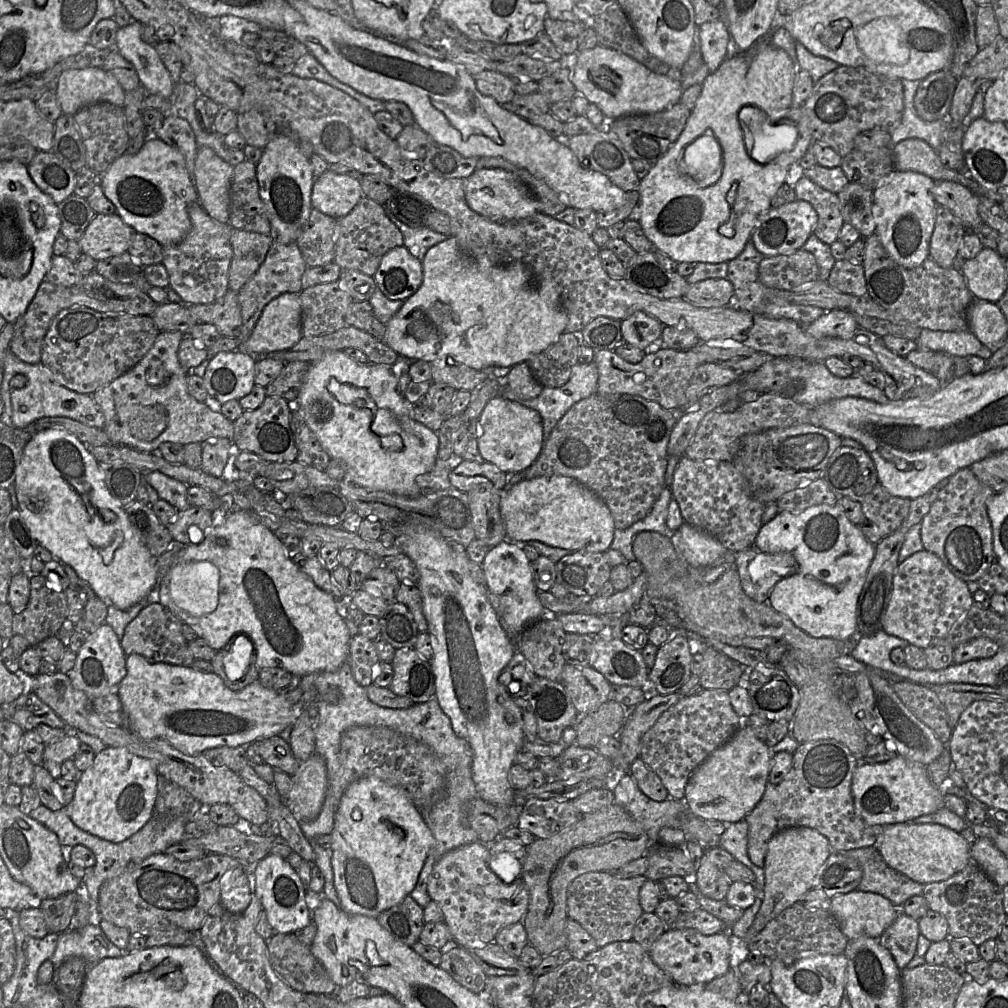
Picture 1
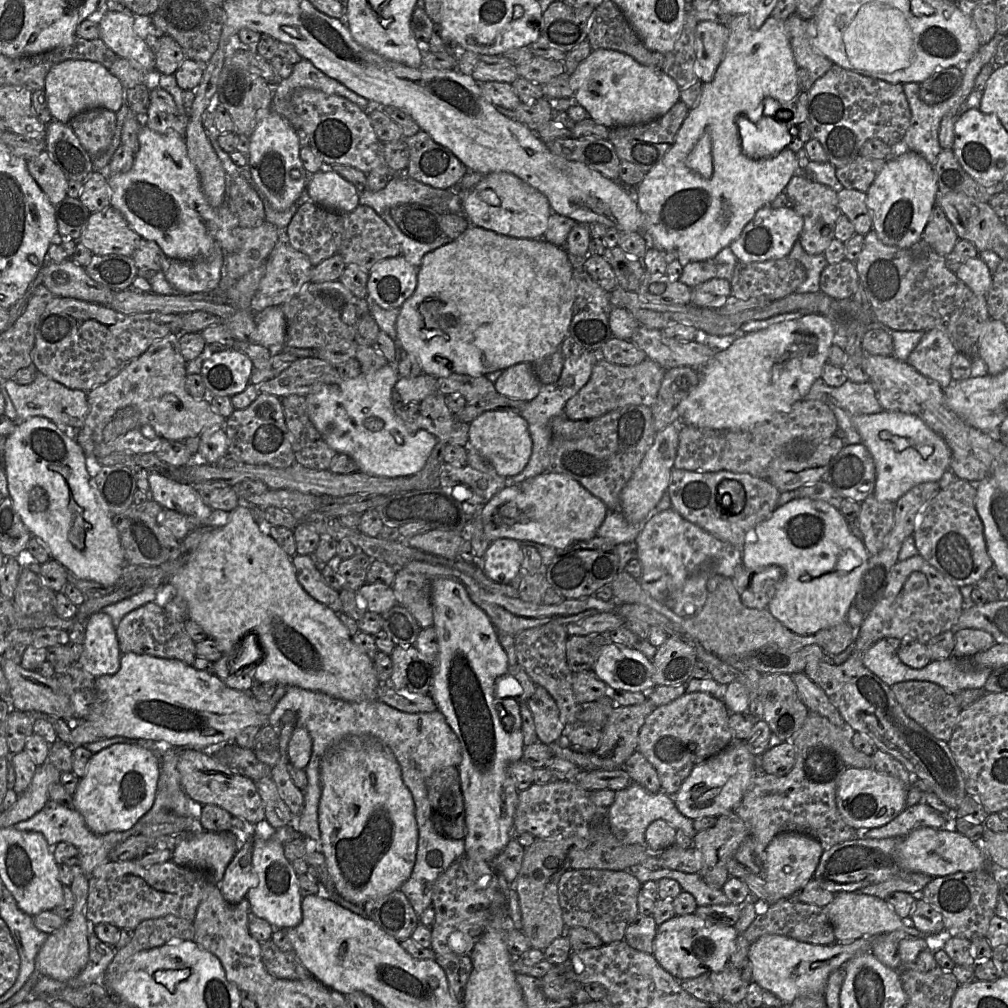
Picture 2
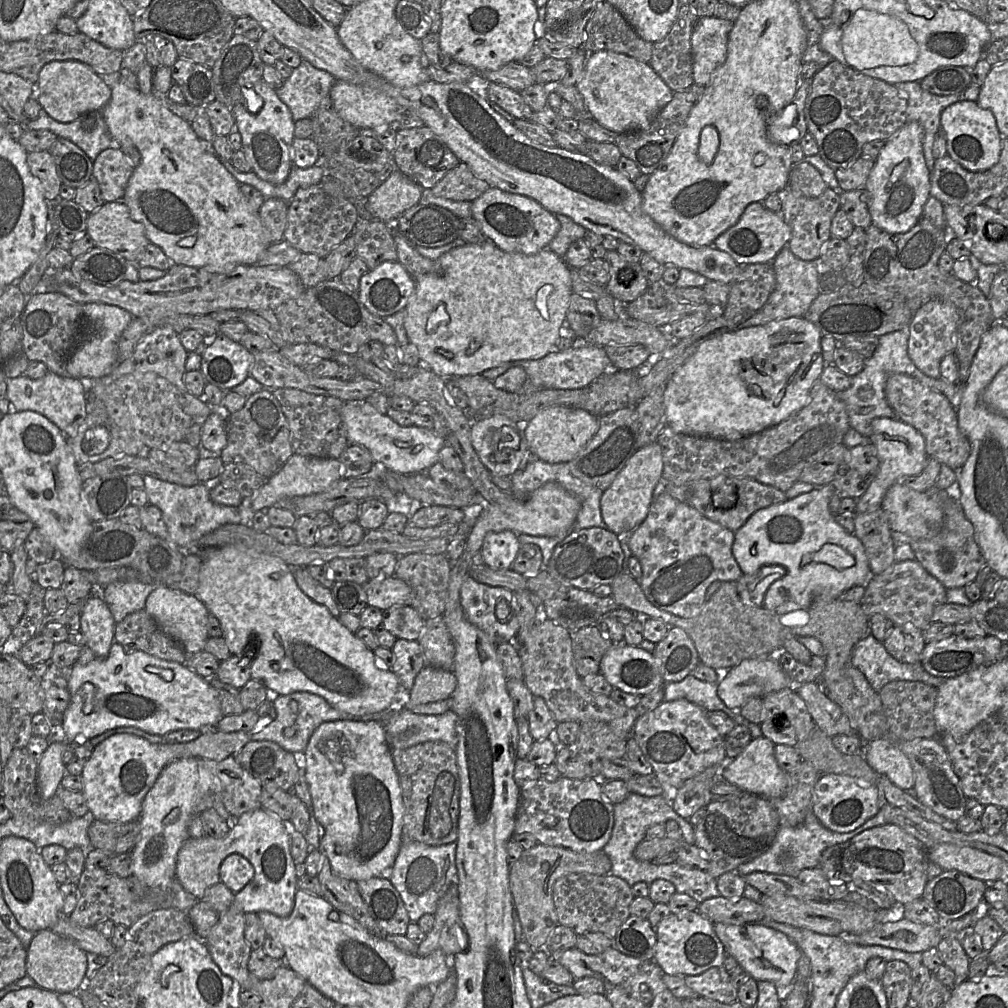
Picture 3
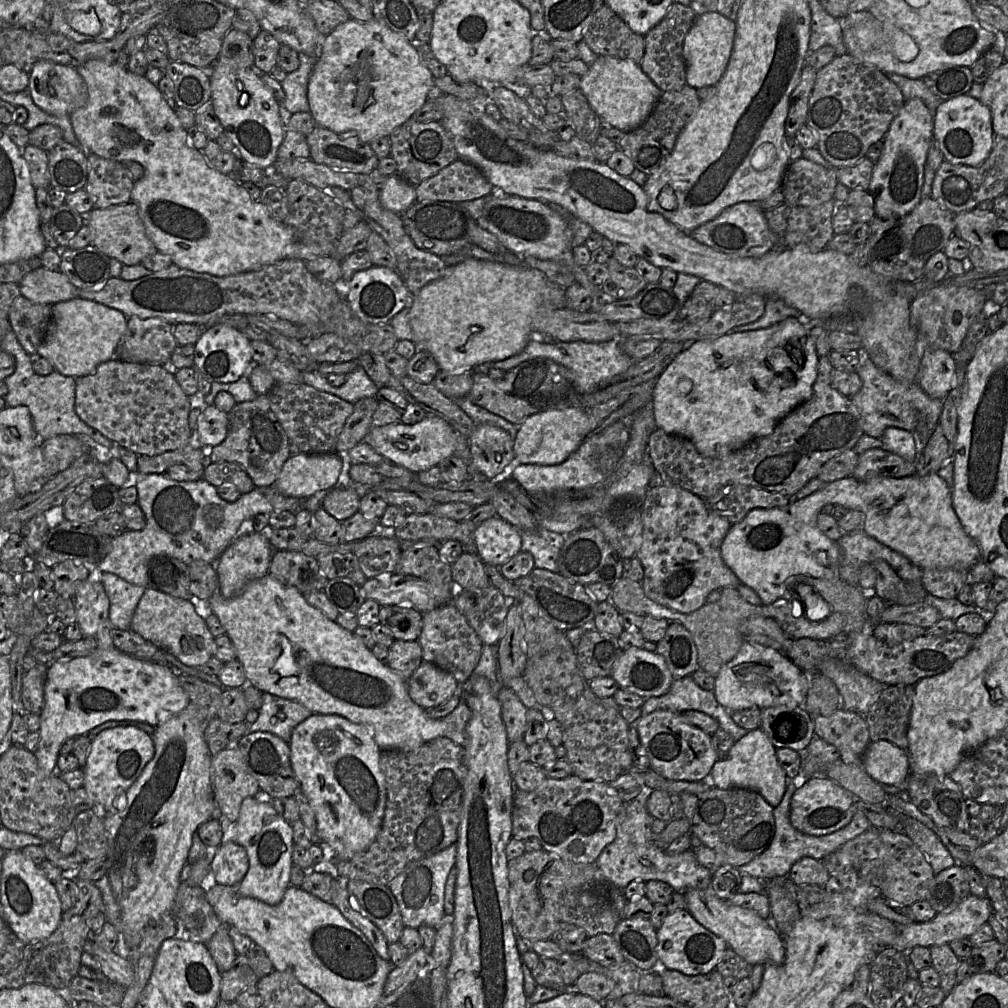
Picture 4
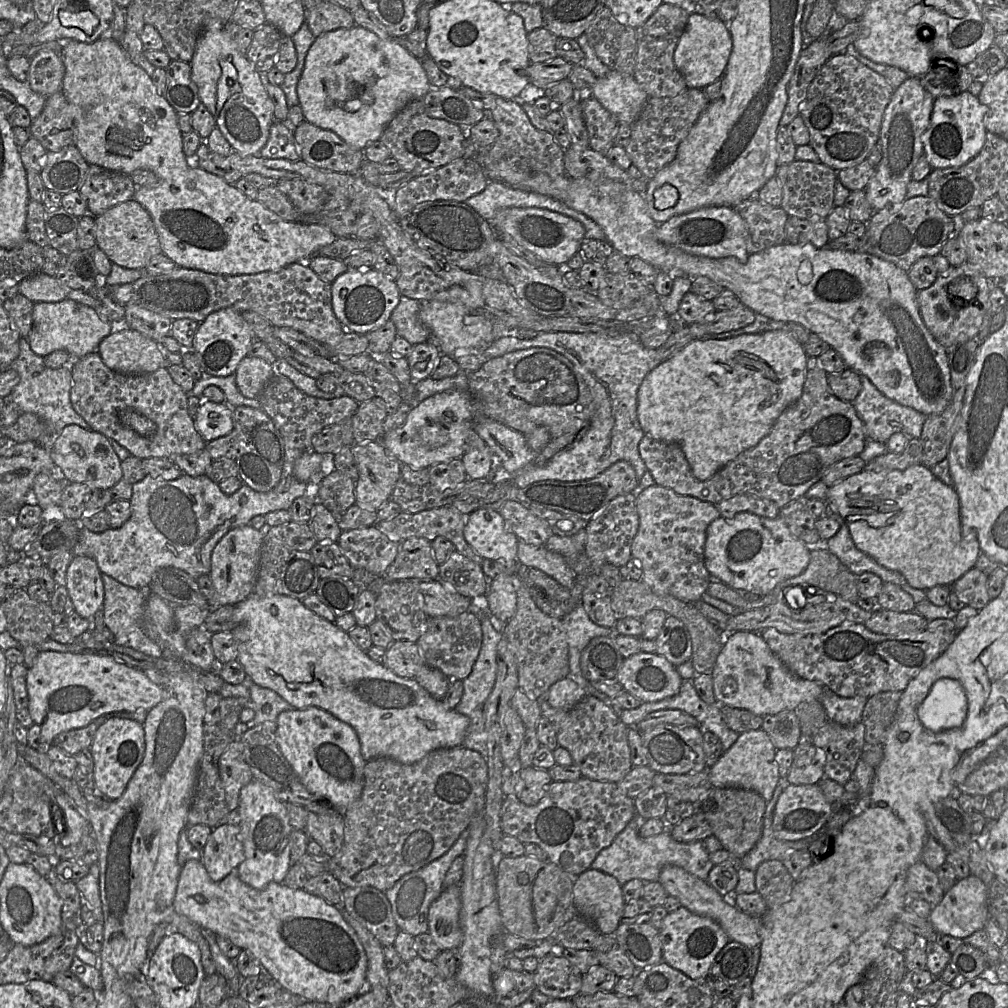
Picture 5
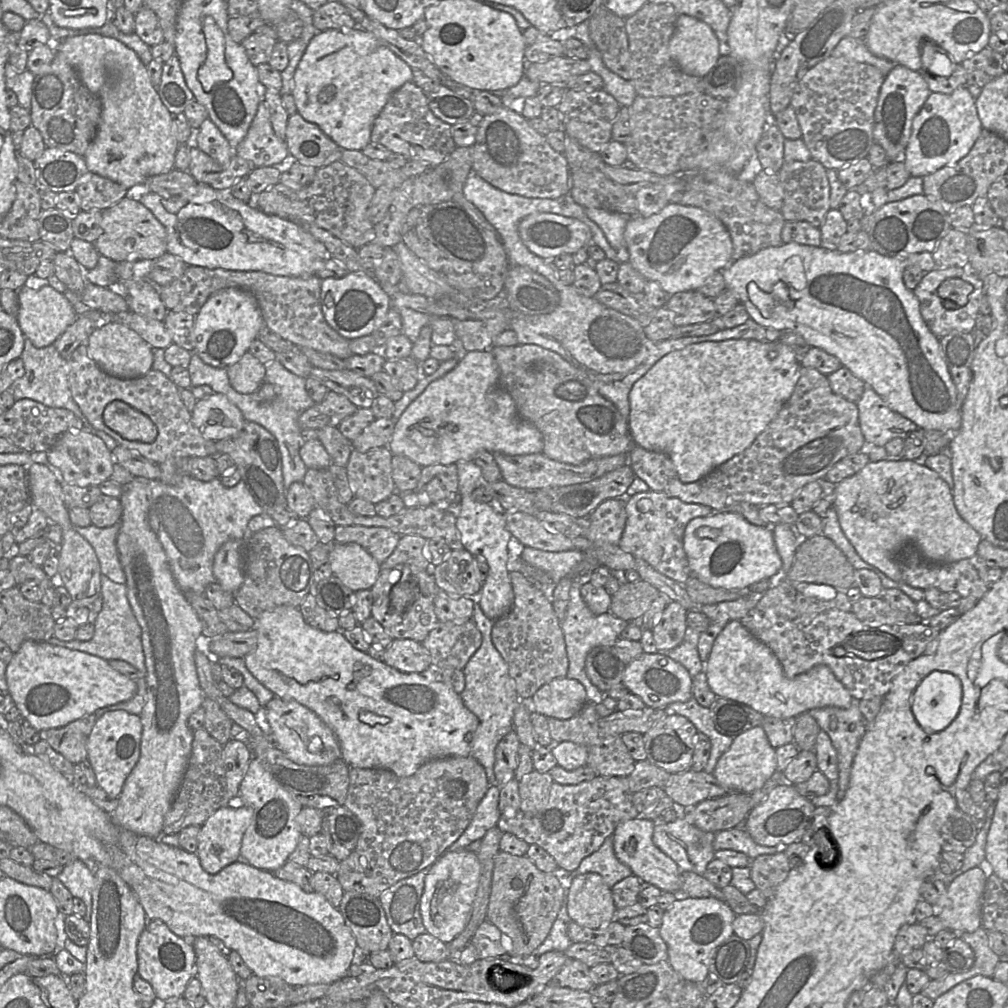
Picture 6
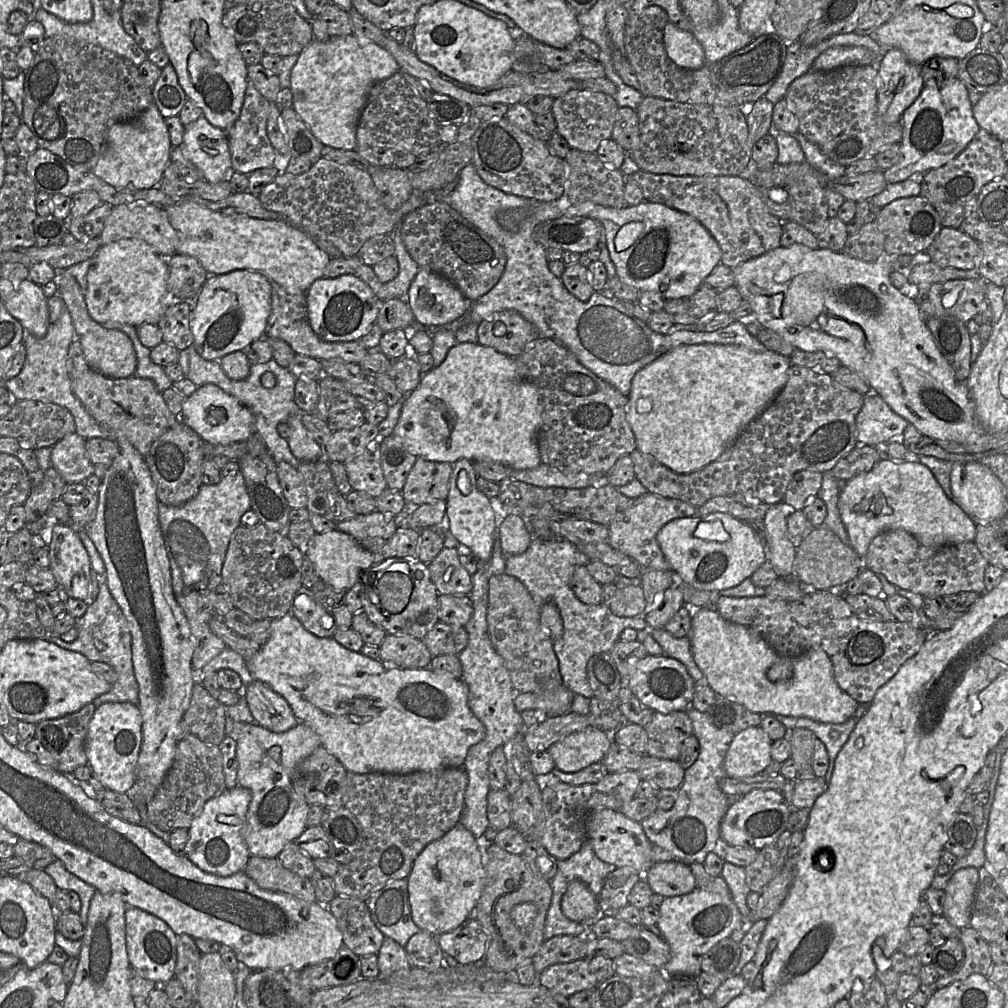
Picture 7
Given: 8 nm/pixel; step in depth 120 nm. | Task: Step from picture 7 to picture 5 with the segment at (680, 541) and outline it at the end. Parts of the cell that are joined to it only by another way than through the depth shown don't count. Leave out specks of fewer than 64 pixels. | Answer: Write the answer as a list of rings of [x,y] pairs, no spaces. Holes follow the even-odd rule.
[[[749,512],[738,513],[733,518],[720,516],[707,528],[705,542],[705,565],[711,576],[735,590],[745,590],[765,596],[778,583],[801,574],[810,561],[810,548],[792,535],[786,523],[777,518],[763,518]]]

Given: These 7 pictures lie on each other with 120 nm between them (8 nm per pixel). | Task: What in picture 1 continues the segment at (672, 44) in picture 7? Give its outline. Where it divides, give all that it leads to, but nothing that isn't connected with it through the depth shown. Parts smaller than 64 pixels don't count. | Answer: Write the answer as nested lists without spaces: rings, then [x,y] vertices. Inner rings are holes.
[[[722,20],[705,22],[699,27],[701,55],[710,73],[715,72],[721,63],[732,53],[730,33]]]

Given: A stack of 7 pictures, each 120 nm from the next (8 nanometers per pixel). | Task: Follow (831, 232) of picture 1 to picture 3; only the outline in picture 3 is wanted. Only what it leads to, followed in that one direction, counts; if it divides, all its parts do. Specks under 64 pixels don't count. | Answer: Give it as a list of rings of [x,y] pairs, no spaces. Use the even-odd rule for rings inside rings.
[[[830,187],[816,198],[808,198],[801,193],[793,193],[790,189],[785,190],[783,209],[780,214],[791,228],[791,239],[787,247],[796,257],[805,261],[820,258],[825,245],[832,238],[832,220],[840,207],[840,193]]]

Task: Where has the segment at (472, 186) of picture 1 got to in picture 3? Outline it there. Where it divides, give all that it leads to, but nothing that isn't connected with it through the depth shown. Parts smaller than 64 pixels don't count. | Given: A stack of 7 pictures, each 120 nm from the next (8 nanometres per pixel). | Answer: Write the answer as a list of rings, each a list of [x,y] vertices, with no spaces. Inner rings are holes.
[[[490,187],[472,202],[472,217],[480,224],[485,237],[505,252],[533,255],[546,248],[560,230],[555,214],[545,209],[535,200],[520,194],[509,193]]]

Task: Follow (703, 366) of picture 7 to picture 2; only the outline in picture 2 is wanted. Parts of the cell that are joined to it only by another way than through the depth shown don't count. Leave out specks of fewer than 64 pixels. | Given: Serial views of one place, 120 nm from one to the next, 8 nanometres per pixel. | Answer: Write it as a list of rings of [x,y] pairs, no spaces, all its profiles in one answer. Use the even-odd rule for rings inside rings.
[[[803,314],[798,319],[738,337],[728,348],[717,351],[711,361],[700,368],[699,384],[678,406],[679,421],[683,426],[746,431],[769,420],[776,413],[789,411],[795,403],[804,399],[813,383],[821,377],[829,361],[835,334],[832,323],[826,317]]]

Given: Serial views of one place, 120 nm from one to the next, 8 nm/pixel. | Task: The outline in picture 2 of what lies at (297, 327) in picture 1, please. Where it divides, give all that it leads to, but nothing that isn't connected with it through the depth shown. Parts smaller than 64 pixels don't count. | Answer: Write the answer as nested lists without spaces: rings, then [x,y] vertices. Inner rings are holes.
[[[272,306],[255,314],[255,344],[270,350],[284,346],[287,323],[281,306]]]

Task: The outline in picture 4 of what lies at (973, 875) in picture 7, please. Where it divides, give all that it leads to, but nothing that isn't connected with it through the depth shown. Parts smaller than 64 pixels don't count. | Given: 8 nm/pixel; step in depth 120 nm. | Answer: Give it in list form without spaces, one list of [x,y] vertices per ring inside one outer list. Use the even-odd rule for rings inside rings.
[[[970,894],[954,910],[948,913],[937,913],[928,922],[913,922],[911,924],[897,924],[897,935],[893,948],[907,953],[916,946],[932,947],[934,945],[949,944],[956,939],[969,938],[983,924],[987,923],[992,914],[992,907],[987,897],[980,898]]]

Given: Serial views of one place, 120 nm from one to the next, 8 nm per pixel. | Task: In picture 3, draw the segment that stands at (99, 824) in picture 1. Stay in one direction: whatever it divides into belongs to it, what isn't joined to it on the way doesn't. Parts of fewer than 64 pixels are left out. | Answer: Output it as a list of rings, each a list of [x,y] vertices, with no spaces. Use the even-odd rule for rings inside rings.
[[[214,728],[202,731],[200,736],[191,742],[179,744],[151,743],[135,734],[116,733],[93,748],[81,773],[81,792],[94,819],[120,823],[134,821],[139,818],[146,794],[170,762],[189,757],[223,760],[235,755],[249,741],[250,735],[245,731],[227,733]]]

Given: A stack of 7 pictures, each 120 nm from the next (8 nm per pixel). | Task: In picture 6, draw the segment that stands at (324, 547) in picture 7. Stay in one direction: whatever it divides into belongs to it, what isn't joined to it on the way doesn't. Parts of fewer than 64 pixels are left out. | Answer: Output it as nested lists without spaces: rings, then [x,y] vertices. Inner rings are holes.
[[[333,543],[328,553],[334,576],[352,591],[371,589],[379,573],[379,563],[356,543]]]

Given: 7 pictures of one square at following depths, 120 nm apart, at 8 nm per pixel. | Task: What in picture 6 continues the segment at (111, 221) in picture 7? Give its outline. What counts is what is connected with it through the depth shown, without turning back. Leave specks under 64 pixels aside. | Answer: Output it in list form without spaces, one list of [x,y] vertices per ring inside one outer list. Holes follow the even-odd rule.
[[[124,197],[103,210],[101,233],[94,244],[100,255],[115,262],[156,260],[167,252],[167,232],[163,224],[140,201]]]

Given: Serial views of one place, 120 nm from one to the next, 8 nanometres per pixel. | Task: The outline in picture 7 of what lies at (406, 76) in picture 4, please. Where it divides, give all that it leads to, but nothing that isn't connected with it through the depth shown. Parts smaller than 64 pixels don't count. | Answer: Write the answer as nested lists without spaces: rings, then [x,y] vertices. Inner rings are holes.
[[[355,35],[332,36],[326,41],[313,39],[299,54],[291,71],[292,109],[323,145],[343,150],[355,150],[356,129],[371,88],[400,71],[394,57],[383,47]]]

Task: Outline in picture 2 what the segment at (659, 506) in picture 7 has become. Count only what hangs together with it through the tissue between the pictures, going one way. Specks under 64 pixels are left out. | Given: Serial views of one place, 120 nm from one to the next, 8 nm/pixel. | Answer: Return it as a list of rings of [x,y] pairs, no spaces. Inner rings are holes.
[[[673,508],[655,513],[654,515],[652,515],[646,522],[642,531],[639,533],[639,535],[635,539],[634,546],[635,546],[635,557],[641,563],[642,575],[641,575],[641,578],[639,579],[639,583],[641,587],[643,588],[643,590],[646,591],[653,599],[663,604],[664,606],[669,608],[672,612],[674,612],[675,614],[683,618],[694,617],[702,611],[706,603],[707,596],[708,596],[708,591],[706,587],[707,582],[711,577],[713,577],[714,575],[723,575],[724,577],[733,578],[733,576],[736,573],[737,568],[742,565],[742,551],[739,547],[736,547],[728,542],[725,542],[716,538],[715,536],[703,530],[699,526],[684,519]]]

